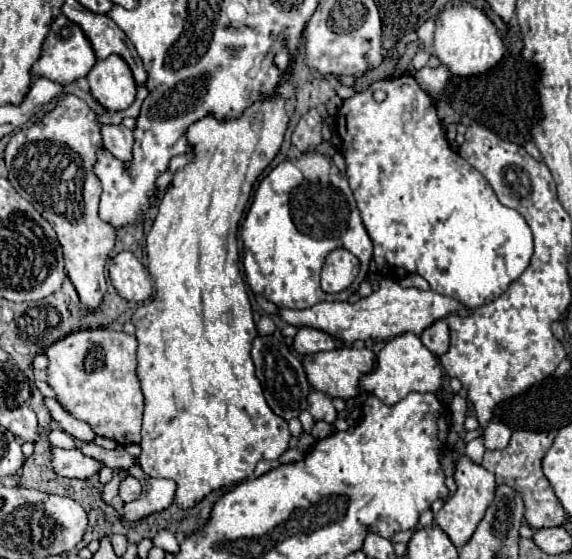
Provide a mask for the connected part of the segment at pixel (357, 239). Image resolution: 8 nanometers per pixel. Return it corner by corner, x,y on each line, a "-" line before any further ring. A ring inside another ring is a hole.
293,160
281,162
261,180
241,224
241,238
243,266
251,290
279,308
293,310
311,308
319,302
347,300
365,280
373,256
373,242
361,222
347,178
331,166
329,180
325,184
311,184
303,178
-
333,248
345,248
355,254
361,262
361,272
347,290
327,294
319,286
319,272
325,256

